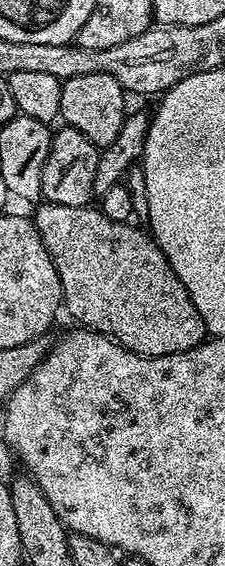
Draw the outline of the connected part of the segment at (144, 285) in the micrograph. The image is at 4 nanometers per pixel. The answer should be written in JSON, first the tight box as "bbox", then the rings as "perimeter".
{"bbox":[32,201,207,358],"perimeter":[[[43,201],[38,208],[32,214],[34,227],[40,232],[40,240],[48,248],[48,256],[52,256],[52,264],[60,276],[65,313],[70,313],[79,327],[105,334],[146,358],[183,354],[207,341],[206,325],[200,320],[200,312],[196,312],[196,304],[192,304],[164,252],[145,229],[137,230],[138,226],[130,222],[108,220],[93,205],[69,206]]]}

